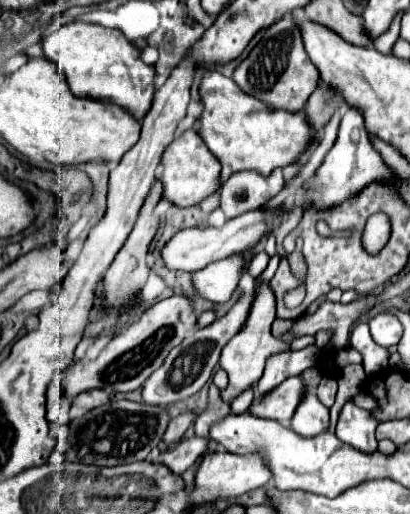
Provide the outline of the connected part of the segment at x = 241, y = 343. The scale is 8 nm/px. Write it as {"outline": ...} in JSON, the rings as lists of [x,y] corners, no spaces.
{"outline":[[[257,284],[255,288],[257,288],[257,298],[249,312],[249,320],[245,322],[245,328],[237,336],[233,336],[233,340],[229,340],[229,344],[221,352],[219,364],[229,374],[229,386],[227,386],[227,390],[221,392],[221,398],[225,402],[231,402],[245,388],[257,384],[269,356],[289,350],[289,344],[281,344],[281,340],[273,338],[273,334],[271,334],[271,324],[275,320],[275,296],[273,296],[269,284]]]}

